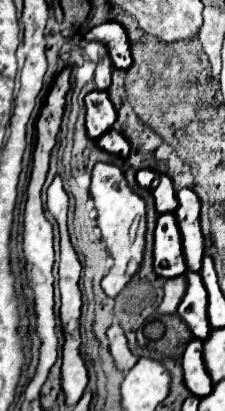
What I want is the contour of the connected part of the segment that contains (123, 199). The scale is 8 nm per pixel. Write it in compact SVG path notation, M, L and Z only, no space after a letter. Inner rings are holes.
M98 163L92 171L92 185L90 185L90 195L96 203L96 211L98 211L98 227L102 231L102 239L108 247L108 251L114 257L114 267L110 269L110 273L102 279L102 289L106 291L108 297L116 297L122 287L132 279L132 275L126 275L128 265L132 261L134 255L134 243L130 241L130 225L134 221L134 217L144 217L146 215L146 203L142 197L138 197L130 187L128 181L122 173L122 169L114 163Z

